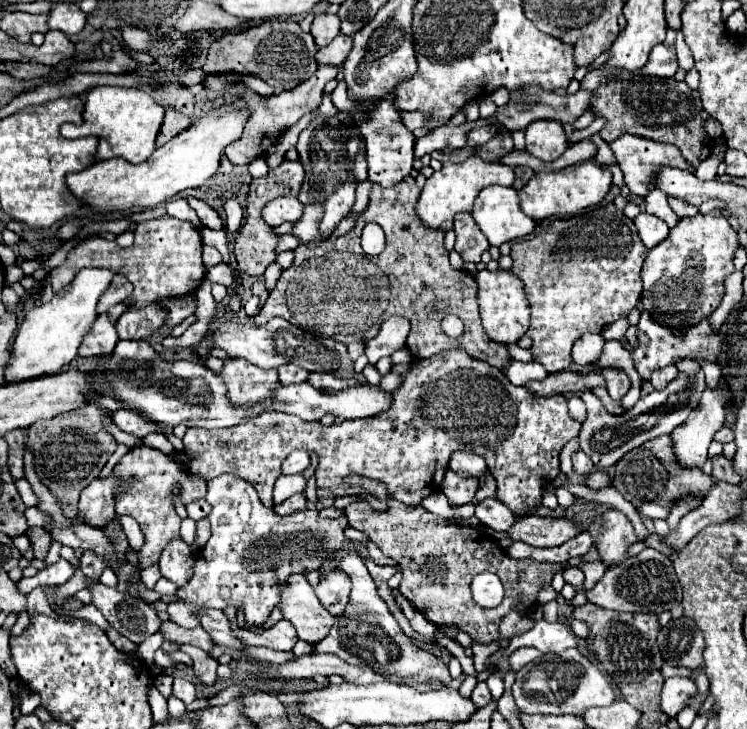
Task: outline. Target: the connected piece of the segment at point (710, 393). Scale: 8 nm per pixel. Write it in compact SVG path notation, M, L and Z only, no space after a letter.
M704 388L698 408L694 408L686 422L672 432L674 454L678 456L680 464L702 466L706 462L708 446L714 434L724 426L726 406L728 398L724 388Z

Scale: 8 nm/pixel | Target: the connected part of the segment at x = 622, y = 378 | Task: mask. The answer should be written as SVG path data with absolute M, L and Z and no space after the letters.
M608 368L604 372L604 378L606 378L606 388L608 388L608 394L612 400L620 400L630 388L630 380L624 372L616 372L616 370Z

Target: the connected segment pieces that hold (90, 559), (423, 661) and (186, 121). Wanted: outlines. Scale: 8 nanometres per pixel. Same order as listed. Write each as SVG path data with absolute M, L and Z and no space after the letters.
M84 552L80 558L80 566L88 578L98 578L106 568L106 562L96 552Z
M342 550L338 552L338 568L344 570L352 578L352 592L350 592L350 602L344 612L344 620L336 620L334 628L330 630L330 636L326 640L316 644L318 654L330 652L342 658L348 664L354 666L368 666L374 672L386 676L386 678L410 678L416 682L430 682L430 680L440 680L444 684L450 684L450 672L448 666L442 658L418 648L398 626L394 616L390 614L388 606L384 600L378 596L376 586L358 556L358 552L352 550Z
M166 110L164 124L162 124L162 130L158 134L156 146L164 146L168 140L172 140L174 136L178 136L182 130L186 130L190 126L190 122L192 120L186 114L180 114L176 110Z

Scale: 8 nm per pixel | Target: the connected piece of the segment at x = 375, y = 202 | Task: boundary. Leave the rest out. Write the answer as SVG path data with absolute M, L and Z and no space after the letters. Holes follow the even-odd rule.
M406 176L404 180L400 180L400 184L394 184L390 188L382 188L374 184L368 208L364 210L364 214L358 218L358 224L348 234L326 240L326 242L318 242L318 244L300 244L294 250L296 256L294 256L292 266L282 272L282 276L276 282L276 288L270 292L266 304L258 312L258 324L266 324L270 318L282 316L304 330L310 330L310 332L324 330L324 336L330 336L330 338L340 336L340 342L350 344L350 342L358 342L358 340L366 342L374 338L382 322L398 314L398 316L408 318L412 324L412 330L406 340L406 348L414 356L428 358L450 348L462 348L470 356L482 358L488 364L504 370L506 364L510 362L510 356L508 356L506 346L490 340L482 328L478 300L476 300L478 284L466 270L456 270L450 266L448 250L444 250L444 232L430 230L422 224L422 220L418 220L418 214L416 214L418 196L420 196L420 188L416 186L416 180L412 176ZM366 222L376 222L378 226L382 226L386 234L386 248L380 256L374 256L374 258L364 256L360 250L360 232ZM440 298L446 300L447 307L444 312L457 315L464 322L464 334L459 338L450 338L440 330L442 314L434 312L434 300L440 300Z

